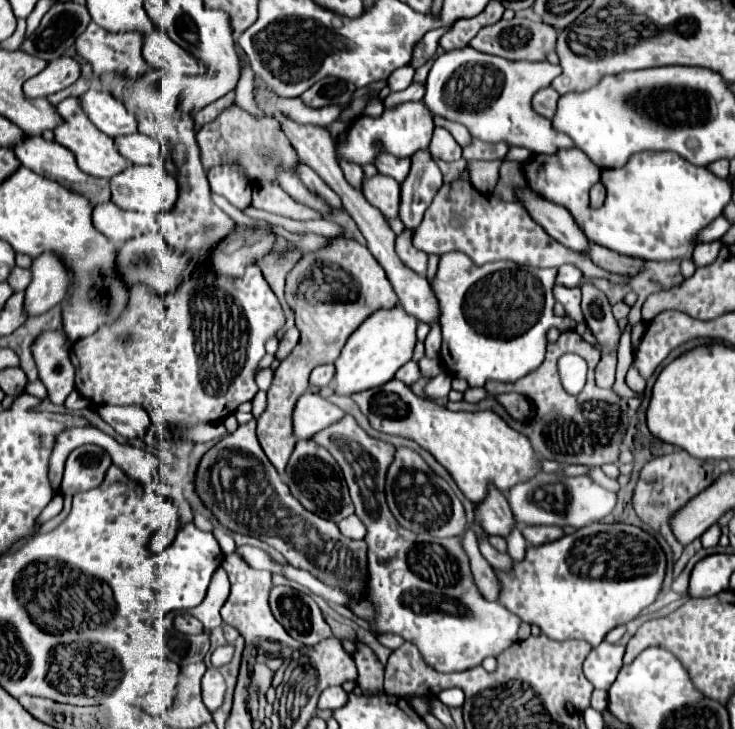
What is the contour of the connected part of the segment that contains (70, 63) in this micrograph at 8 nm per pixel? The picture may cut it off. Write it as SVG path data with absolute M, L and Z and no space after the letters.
M57 58L47 64L43 72L29 78L23 84L23 92L29 98L45 98L49 94L55 94L67 86L71 86L79 78L79 64L73 58Z

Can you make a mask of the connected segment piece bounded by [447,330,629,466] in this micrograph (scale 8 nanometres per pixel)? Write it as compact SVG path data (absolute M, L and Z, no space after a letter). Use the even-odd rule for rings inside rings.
M575 330L563 332L555 344L547 346L547 356L545 356L545 362L539 366L539 370L527 374L527 378L521 378L519 382L513 382L513 384L487 382L485 390L489 396L485 400L481 400L477 404L469 404L465 400L449 402L447 408L449 410L467 410L467 412L475 412L475 410L497 412L513 430L527 436L533 450L545 460L555 460L559 464L583 464L583 466L603 466L609 462L617 462L619 444L623 440L623 434L625 434L627 422L629 422L627 404L613 390L601 390L595 386L593 372L595 372L599 358L601 358L601 354L597 350L593 350L591 344L587 344ZM565 352L575 352L581 358L585 358L589 364L587 384L577 396L567 394L559 382L557 360ZM503 392L525 394L527 400L533 402L535 414L531 418L527 418L525 422L513 420L507 414L507 410L493 398L493 394L503 394Z

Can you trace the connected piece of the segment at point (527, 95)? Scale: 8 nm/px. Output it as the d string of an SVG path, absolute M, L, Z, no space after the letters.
M463 46L435 58L425 82L423 102L435 116L467 126L471 136L481 142L505 142L507 146L521 146L537 154L553 154L559 148L575 148L575 144L567 134L555 130L551 120L533 110L531 98L537 90L551 86L559 74L561 66L547 60L513 62Z

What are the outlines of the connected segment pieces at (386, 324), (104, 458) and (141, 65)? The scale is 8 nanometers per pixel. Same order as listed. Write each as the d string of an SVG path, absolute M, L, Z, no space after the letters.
M395 304L389 310L375 310L363 326L359 326L347 340L341 356L335 362L335 392L341 396L351 396L355 392L383 386L395 376L395 372L413 358L413 348L417 344L417 320L411 318L401 304Z
M87 444L75 448L65 462L61 492L73 496L77 492L97 488L103 482L103 476L109 466L111 458L99 446Z
M91 22L87 26L87 30L75 40L75 52L87 60L91 66L93 66L93 72L101 74L101 72L119 72L123 76L129 76L129 78L135 78L143 72L149 70L147 62L143 62L143 56L141 56L141 44L143 44L143 36L139 32L109 32L101 26L97 26L95 22Z

